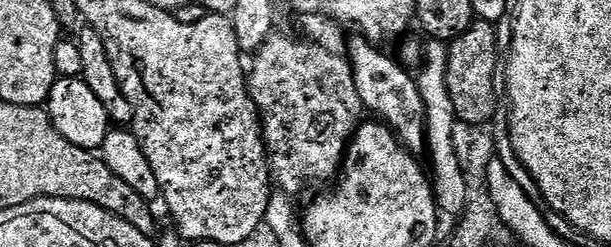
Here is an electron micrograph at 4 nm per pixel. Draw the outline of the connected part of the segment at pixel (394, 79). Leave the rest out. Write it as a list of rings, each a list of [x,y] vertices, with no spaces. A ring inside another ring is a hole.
[[[353,34],[346,50],[353,67],[356,91],[363,108],[375,118],[389,125],[398,140],[413,154],[420,155],[427,150],[426,111],[420,95],[417,80],[408,75],[409,70],[396,59],[390,59],[363,34]],[[408,72],[408,73],[407,73]],[[372,112],[372,113],[370,113]],[[422,152],[422,153],[421,153]]]

